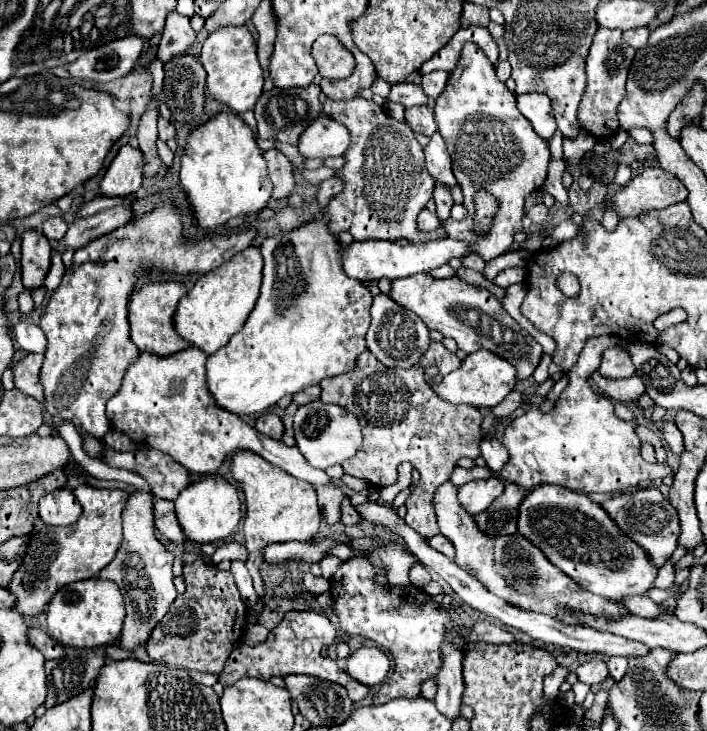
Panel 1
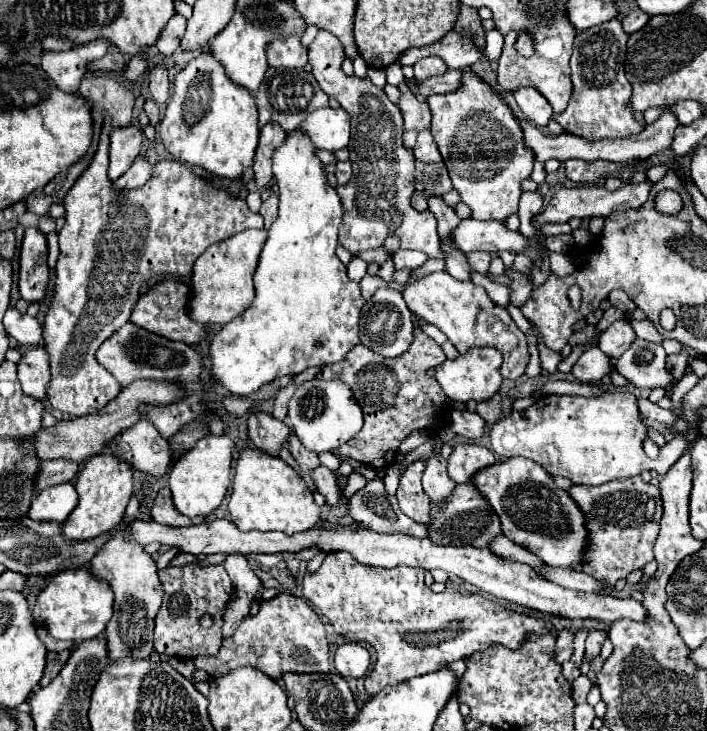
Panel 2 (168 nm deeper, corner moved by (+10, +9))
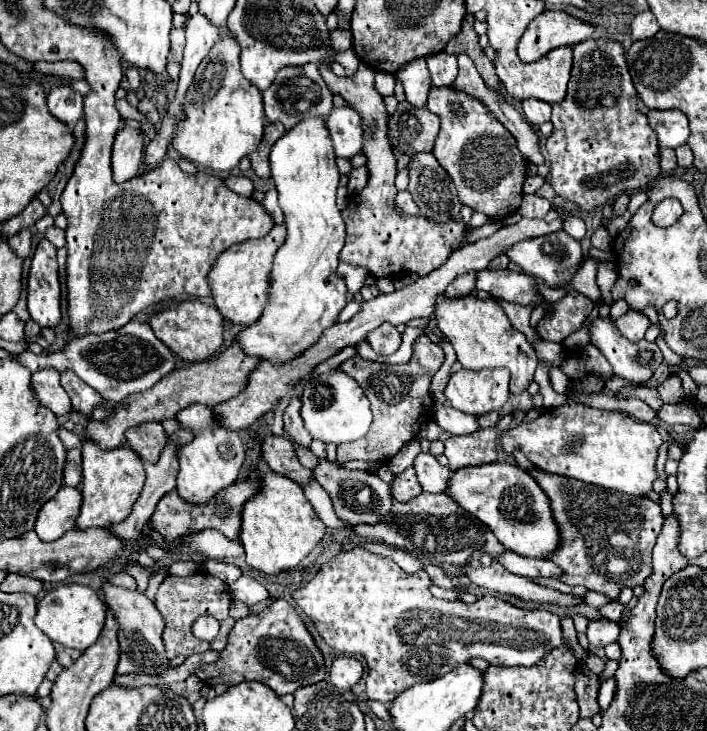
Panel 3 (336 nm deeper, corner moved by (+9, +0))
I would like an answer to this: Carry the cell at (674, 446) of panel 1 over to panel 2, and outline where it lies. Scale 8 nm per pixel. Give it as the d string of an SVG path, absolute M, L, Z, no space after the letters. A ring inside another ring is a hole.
M638 399L638 409L640 409L640 413L646 421L656 421L656 423L666 423L668 425L668 423L674 423L678 419L672 411L662 409L660 405L656 405L648 399Z

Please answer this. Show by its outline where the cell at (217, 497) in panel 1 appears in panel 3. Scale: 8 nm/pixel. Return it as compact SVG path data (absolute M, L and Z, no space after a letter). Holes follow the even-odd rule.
M193 404L177 416L181 428L189 428L195 432L195 440L187 446L183 446L179 452L179 474L177 474L177 492L185 502L203 506L209 500L213 500L221 490L231 486L237 480L237 474L245 460L245 448L241 444L241 438L237 432L223 430L215 422L213 408Z

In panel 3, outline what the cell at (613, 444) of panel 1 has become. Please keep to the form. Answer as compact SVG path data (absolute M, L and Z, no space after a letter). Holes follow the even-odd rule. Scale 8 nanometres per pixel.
M575 402L543 410L539 418L521 422L519 426L503 432L499 442L507 456L513 456L519 450L533 466L547 474L575 478L631 496L645 496L651 490L657 480L657 450L663 444L661 434L653 424L637 422L621 410L609 412Z

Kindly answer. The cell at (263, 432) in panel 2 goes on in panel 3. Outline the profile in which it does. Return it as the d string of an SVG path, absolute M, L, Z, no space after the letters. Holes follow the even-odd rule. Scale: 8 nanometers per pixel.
M273 434L265 436L265 440L261 444L261 458L267 462L267 466L273 472L283 474L283 476L295 480L297 484L305 484L313 476L307 468L303 468L299 464L295 446L283 436L273 436Z

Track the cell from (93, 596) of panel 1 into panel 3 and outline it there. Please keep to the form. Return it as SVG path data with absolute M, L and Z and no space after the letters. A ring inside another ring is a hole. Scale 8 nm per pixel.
M65 584L47 592L41 598L41 602L37 604L35 624L53 642L63 644L65 648L87 650L99 638L99 632L103 630L105 624L105 614L107 614L107 606L93 588L81 584Z

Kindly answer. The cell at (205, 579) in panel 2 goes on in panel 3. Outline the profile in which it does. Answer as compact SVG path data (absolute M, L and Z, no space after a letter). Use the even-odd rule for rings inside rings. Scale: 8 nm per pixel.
M193 574L187 578L179 578L179 576L167 576L165 582L159 586L157 596L155 596L155 606L159 608L159 612L165 618L165 630L163 630L163 644L165 644L165 652L167 658L175 658L179 654L183 656L191 656L197 652L205 652L207 648L213 650L223 650L227 646L227 636L235 624L235 620L229 616L229 606L231 606L231 594L229 594L229 586L209 574ZM197 616L215 616L221 624L219 636L213 642L203 642L203 640L195 640L195 636L191 634L191 624L195 622Z

